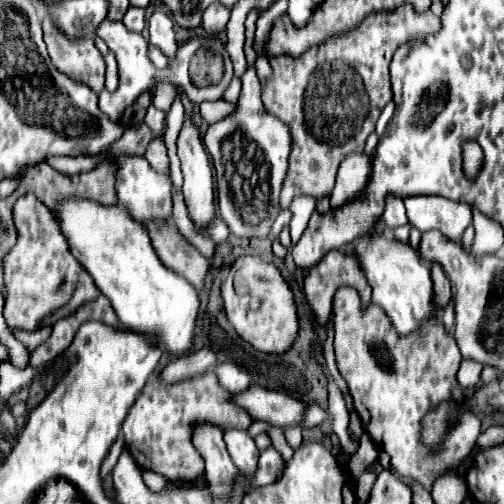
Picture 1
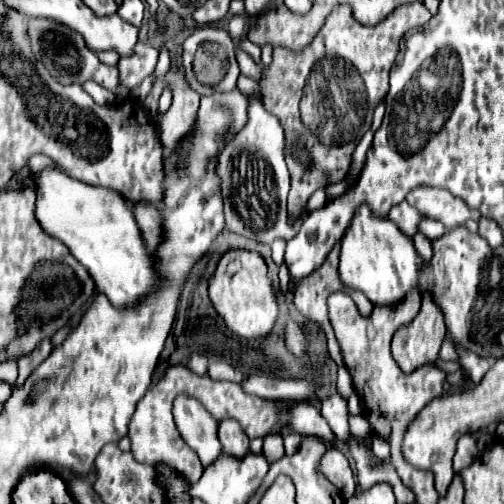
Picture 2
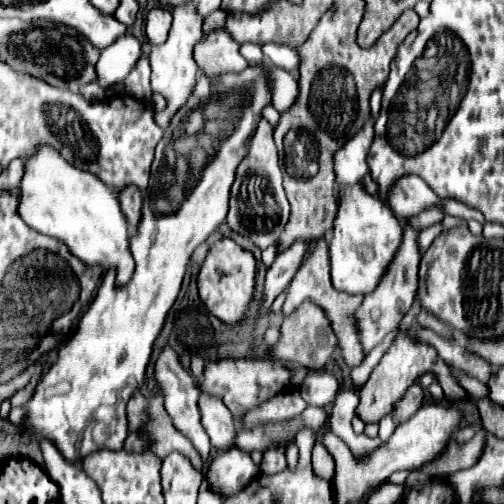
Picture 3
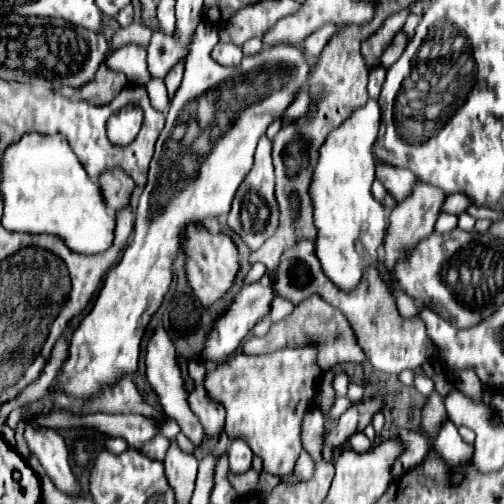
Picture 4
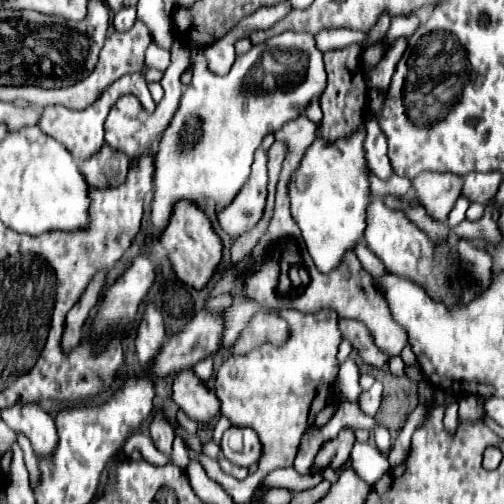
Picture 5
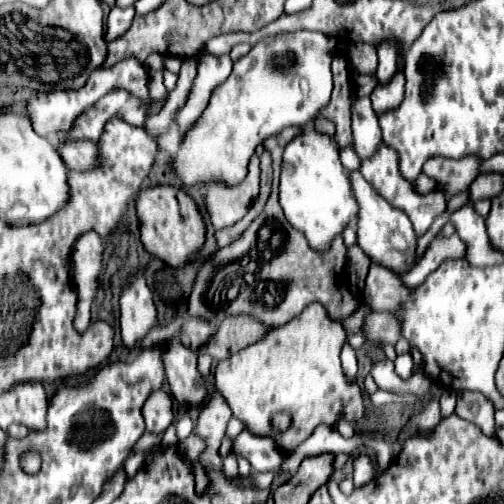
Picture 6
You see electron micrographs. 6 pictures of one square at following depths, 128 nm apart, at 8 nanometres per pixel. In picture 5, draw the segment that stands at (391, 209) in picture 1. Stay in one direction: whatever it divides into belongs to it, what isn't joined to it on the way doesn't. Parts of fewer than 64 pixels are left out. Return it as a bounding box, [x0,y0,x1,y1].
[462,172,502,204]

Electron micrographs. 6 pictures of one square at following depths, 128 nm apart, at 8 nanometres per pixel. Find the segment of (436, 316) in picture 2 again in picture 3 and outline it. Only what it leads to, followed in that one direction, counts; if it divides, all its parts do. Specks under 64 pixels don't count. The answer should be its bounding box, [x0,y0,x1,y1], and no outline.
[356,334,470,424]

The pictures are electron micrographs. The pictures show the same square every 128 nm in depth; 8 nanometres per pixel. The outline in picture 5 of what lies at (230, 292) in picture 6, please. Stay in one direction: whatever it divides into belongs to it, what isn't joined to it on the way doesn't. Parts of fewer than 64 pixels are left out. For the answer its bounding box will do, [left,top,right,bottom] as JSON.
[210,116,408,356]

